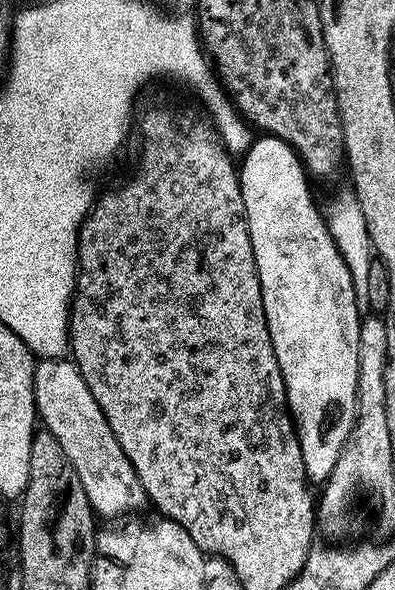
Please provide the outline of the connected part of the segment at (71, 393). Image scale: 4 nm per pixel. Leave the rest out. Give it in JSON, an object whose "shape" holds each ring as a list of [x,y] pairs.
{"shape":[[[40,358],[36,364],[34,369],[34,397],[35,397],[35,409],[40,422],[44,428],[47,428],[50,433],[53,435],[55,439],[61,445],[61,449],[65,451],[65,455],[68,455],[70,461],[73,463],[74,467],[77,470],[77,475],[80,476],[81,487],[84,488],[85,493],[89,498],[89,503],[91,508],[95,510],[96,514],[100,517],[115,517],[111,519],[119,519],[119,517],[125,514],[127,511],[135,511],[141,508],[144,503],[148,502],[147,492],[144,489],[144,485],[140,481],[140,477],[136,473],[136,469],[133,467],[131,462],[128,459],[128,456],[125,455],[124,448],[121,447],[120,440],[117,439],[116,433],[113,431],[111,427],[109,427],[108,420],[105,419],[104,412],[101,411],[100,404],[97,403],[95,397],[93,397],[92,391],[89,389],[88,384],[85,383],[84,377],[81,375],[78,368],[76,368],[74,362],[69,360],[68,358]]]}

